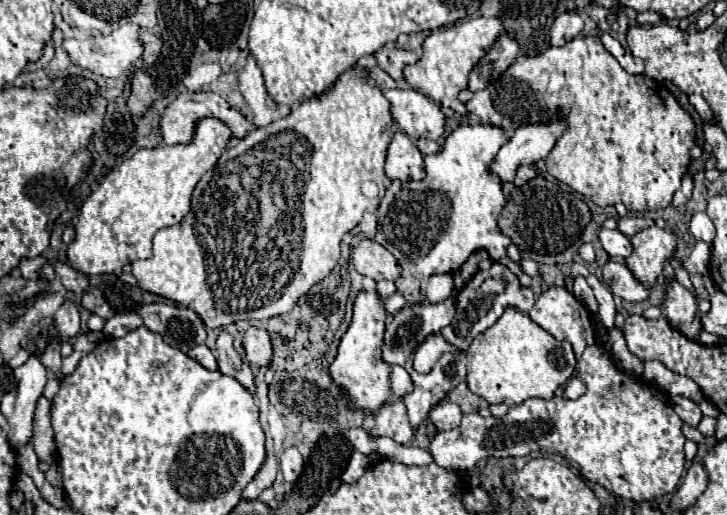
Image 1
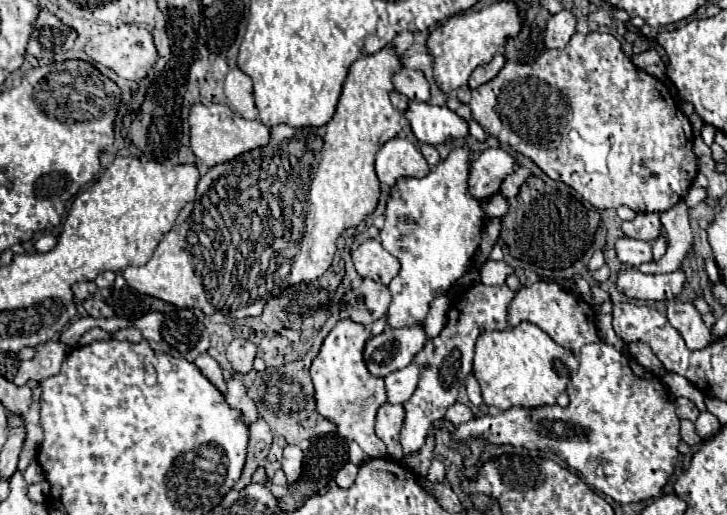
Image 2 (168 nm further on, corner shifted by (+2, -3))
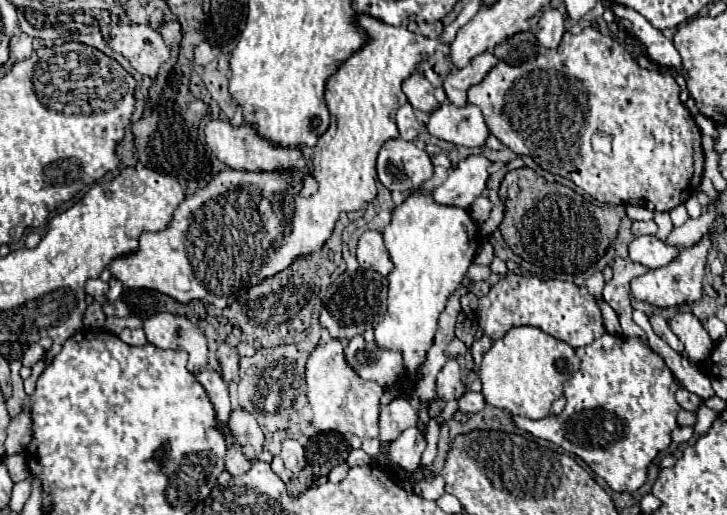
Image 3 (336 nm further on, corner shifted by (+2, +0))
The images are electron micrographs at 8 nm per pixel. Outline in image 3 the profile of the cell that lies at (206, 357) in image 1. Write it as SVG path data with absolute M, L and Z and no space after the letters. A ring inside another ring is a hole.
M209 368L201 370L197 374L197 380L207 390L213 406L217 408L217 420L221 420L221 426L225 428L227 426L229 412L231 412L231 406L229 406L229 390L227 390L225 380L221 378L221 374L217 370L209 370Z

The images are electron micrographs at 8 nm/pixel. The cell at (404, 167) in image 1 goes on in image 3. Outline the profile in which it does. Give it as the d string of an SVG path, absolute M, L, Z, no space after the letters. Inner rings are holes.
M395 138L381 146L377 174L387 190L411 192L421 188L433 176L433 164L427 152L415 142Z

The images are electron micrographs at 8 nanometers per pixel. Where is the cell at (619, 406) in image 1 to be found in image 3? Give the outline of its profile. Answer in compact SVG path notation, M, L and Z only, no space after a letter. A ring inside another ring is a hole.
M603 334L595 342L577 348L581 358L581 368L563 384L563 394L567 398L565 410L555 416L549 414L543 420L531 420L523 416L511 416L511 422L537 438L549 440L561 446L565 452L581 458L597 476L601 476L607 486L615 492L635 492L647 482L649 464L657 458L659 452L667 450L671 444L671 432L677 428L675 416L679 412L675 393L679 382L673 372L665 366L663 358L655 354L647 342L637 338L623 338Z

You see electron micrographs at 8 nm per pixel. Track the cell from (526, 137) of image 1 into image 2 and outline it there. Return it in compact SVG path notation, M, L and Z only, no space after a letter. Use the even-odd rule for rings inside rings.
M485 149L481 155L473 157L469 165L469 193L483 201L495 195L501 181L513 173L515 159L503 149Z

